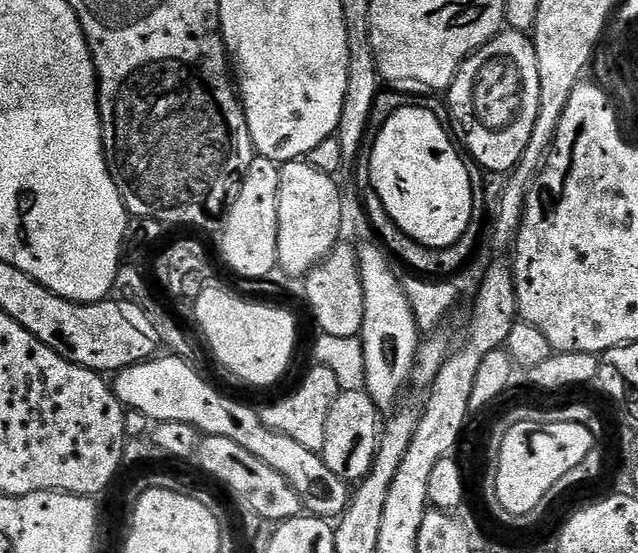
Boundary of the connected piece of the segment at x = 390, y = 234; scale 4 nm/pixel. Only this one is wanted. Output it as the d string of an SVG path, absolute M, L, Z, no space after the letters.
M469 168L469 179L473 187L473 215L469 219L469 227L465 227L465 235L461 235L461 239L457 239L457 243L453 243L444 249L425 247L421 243L409 239L409 235L402 233L393 223L393 219L389 219L389 215L385 211L385 203L381 203L381 199L375 193L374 189L364 187L364 189L360 191L359 197L363 200L363 209L367 212L368 223L375 228L376 235L380 237L378 240L381 242L382 248L386 250L396 262L399 260L401 264L408 265L408 267L411 268L408 270L410 270L412 274L422 275L427 279L451 279L456 276L454 273L474 255L475 248L479 245L479 236L483 233L483 216L487 213L487 193L483 190L483 176L485 176L485 173L482 168Z

